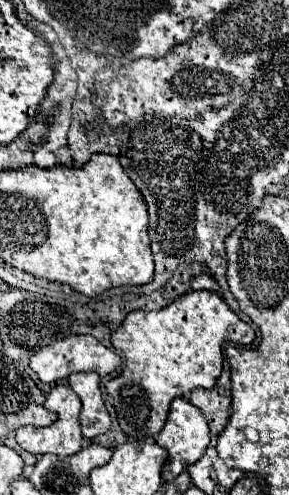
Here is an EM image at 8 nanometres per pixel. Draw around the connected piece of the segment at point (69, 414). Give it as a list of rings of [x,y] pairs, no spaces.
[[[56,385],[48,395],[46,395],[46,401],[44,401],[44,407],[50,409],[50,411],[56,411],[58,413],[58,421],[50,427],[20,427],[16,431],[16,441],[22,449],[30,451],[30,453],[54,453],[58,457],[68,457],[68,455],[74,455],[82,449],[82,431],[80,431],[80,421],[78,421],[78,415],[80,415],[80,399],[78,395],[66,387],[66,385]]]

